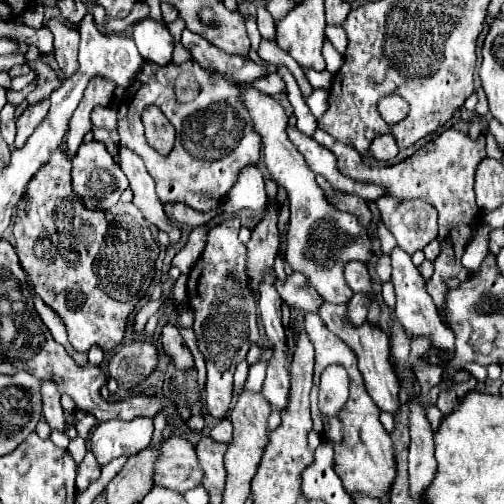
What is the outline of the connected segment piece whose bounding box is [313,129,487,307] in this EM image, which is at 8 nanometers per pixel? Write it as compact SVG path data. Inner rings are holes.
M317 129L313 133L313 139L329 149L337 157L337 169L355 181L373 181L387 185L387 193L395 195L399 199L423 199L431 203L439 211L439 243L441 243L441 255L435 259L435 273L431 279L425 281L427 293L433 297L433 303L441 307L441 301L445 301L445 281L449 277L455 277L461 271L461 255L467 247L467 243L473 239L477 223L469 221L479 221L481 213L475 205L475 171L481 159L485 159L485 137L479 135L475 141L469 139L465 133L449 129L443 135L439 135L435 141L423 145L415 155L409 159L391 165L391 167L369 167L363 163L363 159L355 153L353 147L339 143L337 139L329 137L325 131Z

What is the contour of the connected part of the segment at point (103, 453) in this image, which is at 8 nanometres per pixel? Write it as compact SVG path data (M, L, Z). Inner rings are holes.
M137 417L133 421L113 419L101 423L91 435L91 451L99 465L107 465L111 459L121 455L135 455L151 443L153 419Z

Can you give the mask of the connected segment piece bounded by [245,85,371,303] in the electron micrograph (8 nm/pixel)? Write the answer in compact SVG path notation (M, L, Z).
M249 85L249 93L245 93L245 107L257 125L257 133L263 137L263 159L271 177L287 189L291 201L291 219L287 223L287 231L283 237L283 255L285 261L291 265L293 271L303 273L309 285L329 303L347 303L353 297L353 291L345 283L343 267L349 261L363 261L371 259L371 239L367 229L359 225L353 213L341 211L333 207L323 189L315 181L315 173L309 169L301 153L293 149L293 143L287 141L285 125L287 115L283 107L269 95L259 93Z

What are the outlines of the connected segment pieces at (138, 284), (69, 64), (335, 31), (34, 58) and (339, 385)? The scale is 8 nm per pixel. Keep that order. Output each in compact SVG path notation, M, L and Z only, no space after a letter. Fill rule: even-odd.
M61 143L49 157L45 165L37 169L27 185L25 197L17 203L17 217L13 221L15 251L19 263L29 277L33 293L39 295L47 307L51 307L67 327L69 343L75 351L87 353L93 345L111 353L125 335L127 321L135 311L141 297L155 275L155 261L159 255L159 245L151 237L151 229L133 203L117 203L115 207L87 209L83 201L71 187L71 161L65 153L65 143Z
M53 19L49 21L49 29L55 37L55 59L59 63L59 69L65 73L65 77L73 77L77 73L77 29L69 29L69 25L61 25L61 21Z
M327 25L325 27L325 36L331 39L333 47L339 51L339 53L345 53L345 47L347 47L347 36L345 29L341 25Z
M29 47L29 53L25 55L27 57L27 63L29 63L29 67L35 71L35 75L37 75L37 85L35 85L35 89L27 95L27 103L37 103L37 101L41 101L41 99L47 99L59 85L61 85L61 81L57 79L57 73L49 67L49 65L45 65L43 61L41 61L41 55L39 55L39 51L35 49L35 47Z
M329 365L321 373L319 385L319 409L323 415L337 415L349 395L349 377L341 365Z

